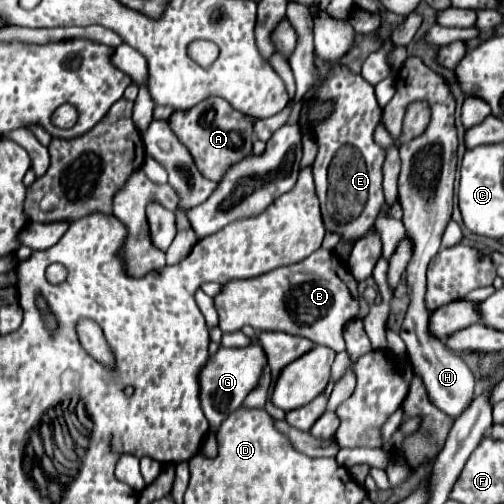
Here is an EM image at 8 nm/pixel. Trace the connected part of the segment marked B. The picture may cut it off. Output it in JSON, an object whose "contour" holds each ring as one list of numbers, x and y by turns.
{"contour":[[319,249,301,263,279,267,255,279,227,283,215,297,215,307,219,313,219,329,223,333,251,325,255,331,285,331,301,335,339,353,345,351,343,327,359,313,359,293,357,281,335,251]]}

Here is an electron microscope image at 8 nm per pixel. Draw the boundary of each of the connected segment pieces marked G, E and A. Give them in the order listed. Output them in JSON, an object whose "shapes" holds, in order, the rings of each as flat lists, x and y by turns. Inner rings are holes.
{"shapes":[[[249,345,243,349,221,347,213,357,209,357,207,365,201,371,201,407,213,431,217,431,225,417,229,417,229,413,241,407,245,397,257,387,265,365,267,359,261,345]],[[335,65,331,77,321,81,317,97,333,97,337,101,335,113,315,127,319,153,313,163,313,181,321,201,323,223,327,231,339,233,343,239,361,237,373,227,375,217,385,203,381,187,385,151,373,141,381,107,377,105,373,85,369,85,361,75,355,75,339,65]],[[207,97,191,109,175,111,169,125,177,139,189,149,199,173,211,181,221,181,221,177,237,165,237,161,253,155,253,141,257,139,253,129,255,121,255,117,233,109,225,99]]]}

